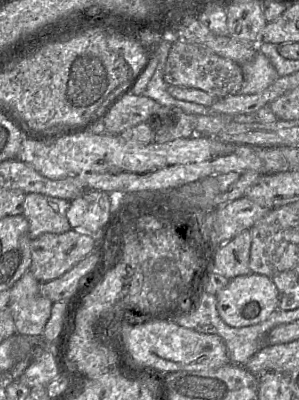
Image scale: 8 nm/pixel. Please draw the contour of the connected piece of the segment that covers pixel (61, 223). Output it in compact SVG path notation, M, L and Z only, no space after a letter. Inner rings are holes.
M26 194L22 215L29 222L29 236L32 239L44 233L62 234L72 229L66 213L71 201L43 195Z

